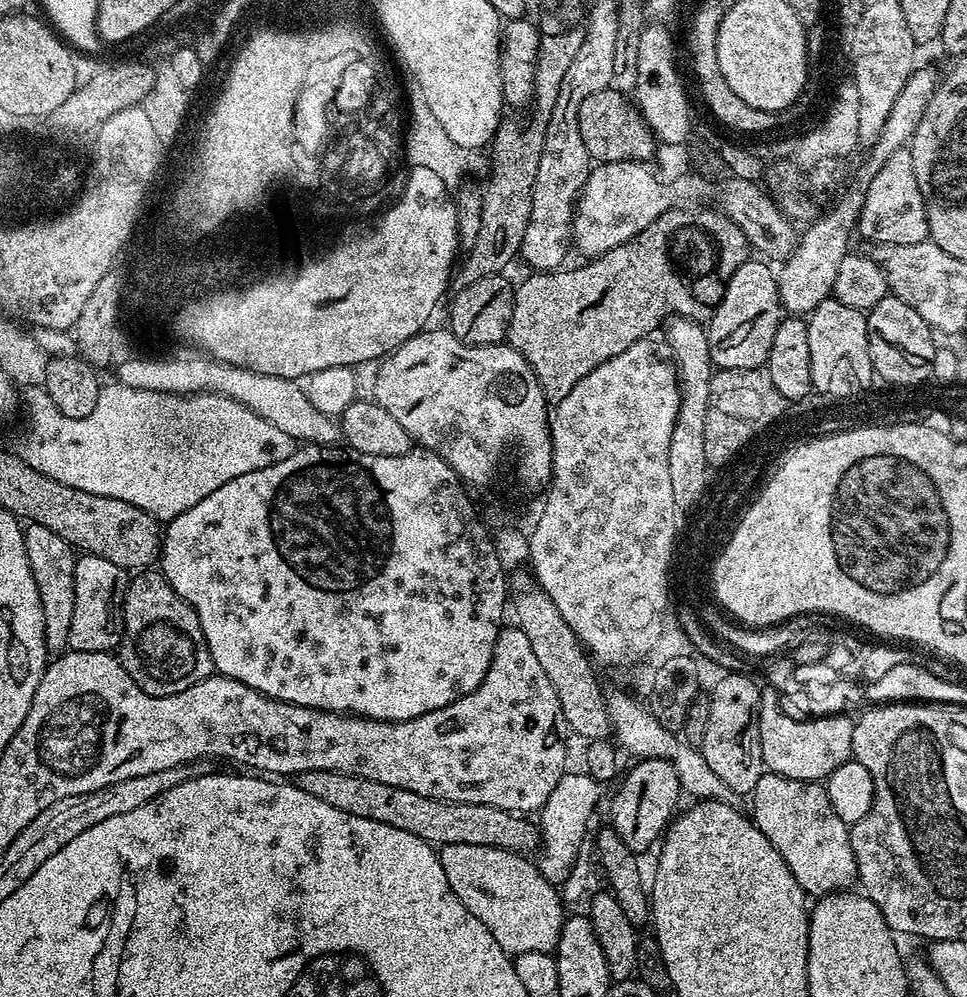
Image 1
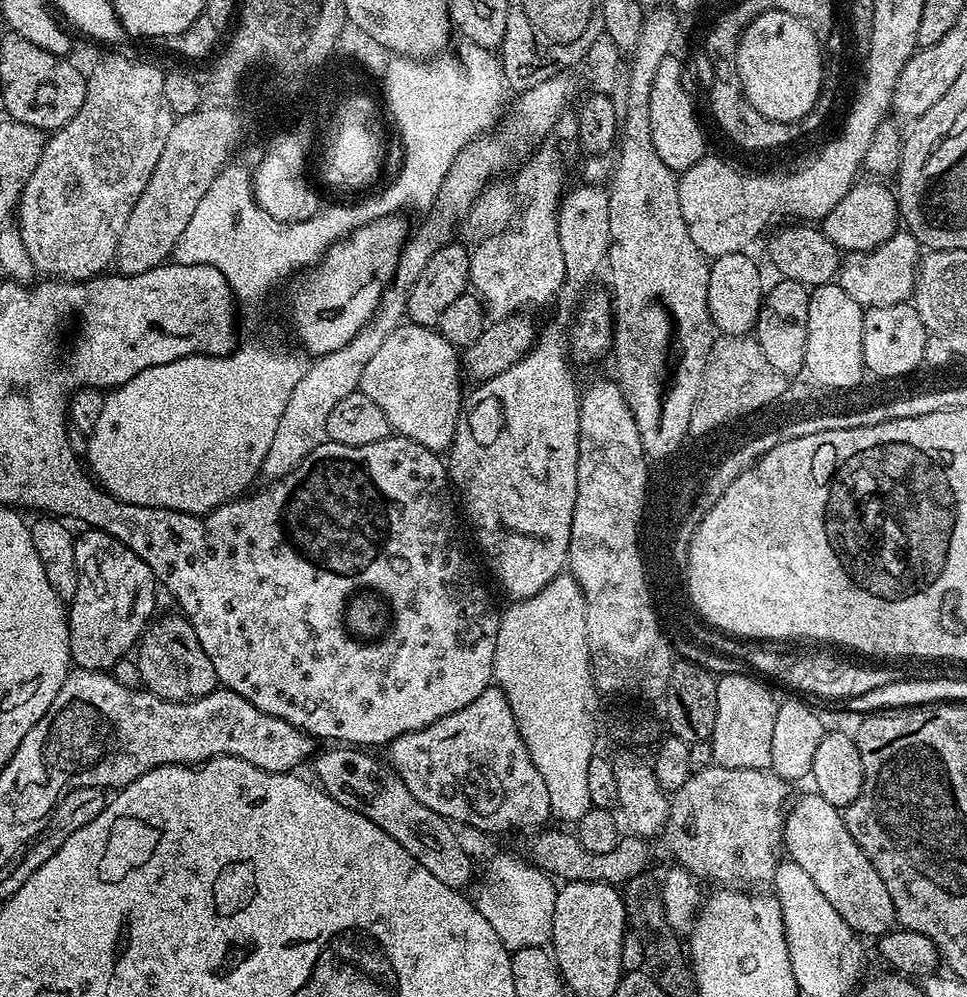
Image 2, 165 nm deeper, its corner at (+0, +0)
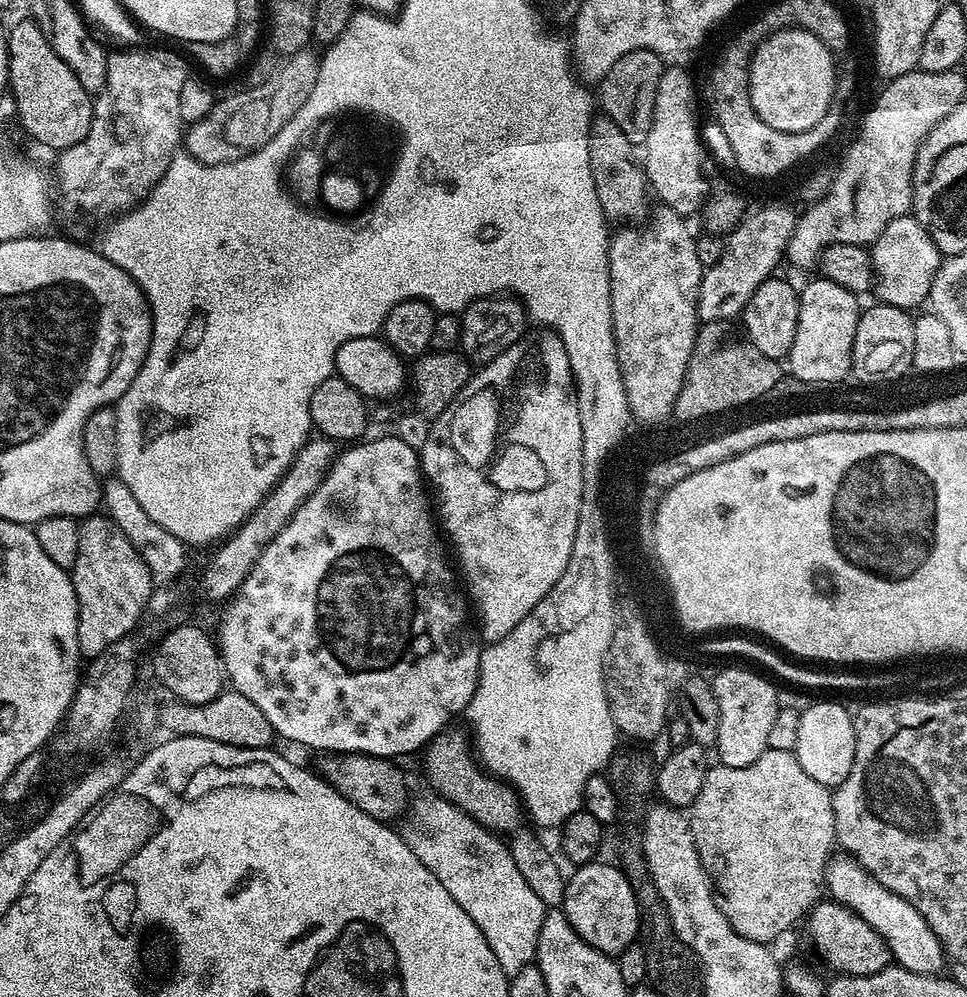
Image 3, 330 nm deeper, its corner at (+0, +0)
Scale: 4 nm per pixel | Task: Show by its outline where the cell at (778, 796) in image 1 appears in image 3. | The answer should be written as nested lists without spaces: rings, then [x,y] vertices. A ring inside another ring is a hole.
[[[836,854],[828,861],[826,892],[837,904],[846,906],[851,912],[858,914],[862,922],[878,930],[892,952],[893,961],[901,968],[914,970],[923,976],[935,976],[945,971],[944,947],[934,930],[930,930],[926,918],[922,918],[922,914],[918,914],[918,910],[910,902],[906,902],[906,898],[886,890],[886,886],[874,879],[853,856]]]

